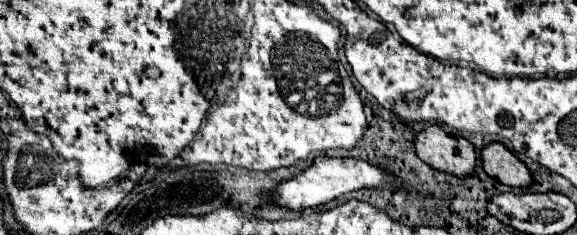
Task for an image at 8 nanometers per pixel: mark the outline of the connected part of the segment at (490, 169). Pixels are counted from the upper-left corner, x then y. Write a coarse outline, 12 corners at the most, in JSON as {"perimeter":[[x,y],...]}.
{"perimeter":[[498,142],[482,150],[486,174],[528,188],[532,172]]}

